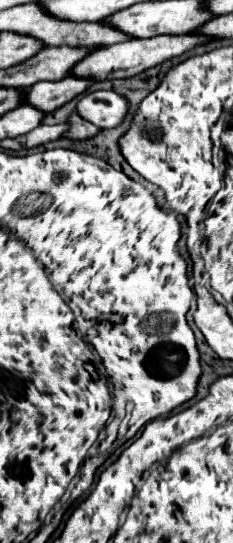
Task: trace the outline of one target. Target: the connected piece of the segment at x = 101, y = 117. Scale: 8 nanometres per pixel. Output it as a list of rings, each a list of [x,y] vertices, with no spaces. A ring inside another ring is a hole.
[[[98,90],[98,92],[90,92],[86,94],[78,106],[76,112],[90,124],[98,126],[98,128],[114,128],[118,126],[126,112],[128,112],[128,100],[116,92],[108,92],[108,90]]]

